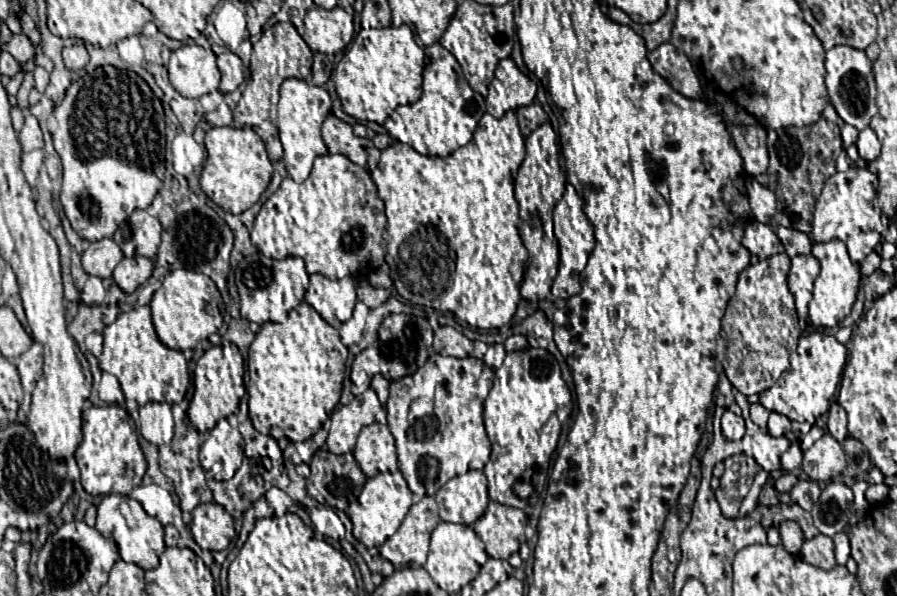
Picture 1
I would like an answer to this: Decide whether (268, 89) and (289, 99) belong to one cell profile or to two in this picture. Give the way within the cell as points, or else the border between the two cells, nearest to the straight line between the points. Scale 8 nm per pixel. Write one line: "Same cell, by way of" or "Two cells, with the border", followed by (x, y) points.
Two cells, with the border (282, 158), (283, 146), (279, 138), (278, 127), (276, 126), (280, 86), (284, 80), (290, 78), (299, 78), (313, 83)

